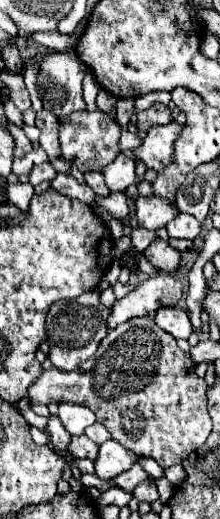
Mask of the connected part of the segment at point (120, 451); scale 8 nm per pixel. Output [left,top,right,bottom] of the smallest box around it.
[96,440,138,480]

